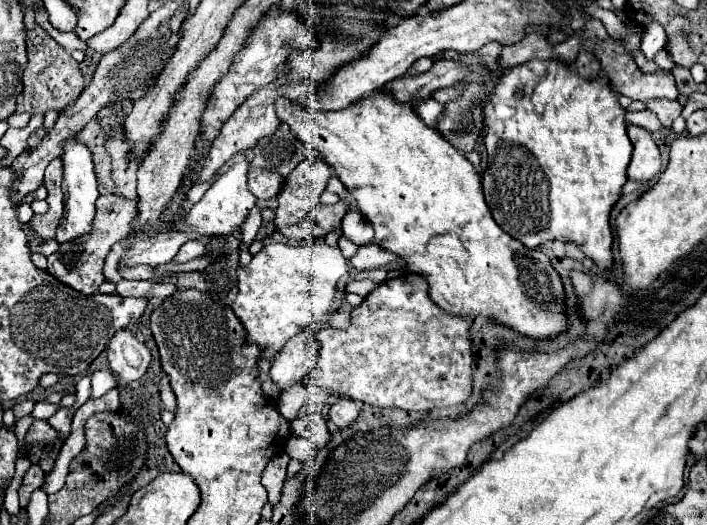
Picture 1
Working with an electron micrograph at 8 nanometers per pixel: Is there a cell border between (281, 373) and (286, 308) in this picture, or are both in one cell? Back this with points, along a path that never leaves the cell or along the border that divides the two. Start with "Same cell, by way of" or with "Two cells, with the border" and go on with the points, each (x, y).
Two cells, with the border (271, 360), (301, 330), (305, 330), (307, 326), (314, 324), (322, 324)

